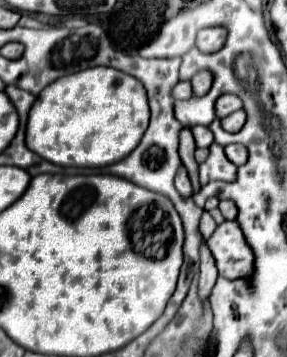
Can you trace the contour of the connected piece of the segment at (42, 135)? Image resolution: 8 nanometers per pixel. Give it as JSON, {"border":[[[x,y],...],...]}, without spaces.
{"border":[[[87,68],[71,76],[63,76],[51,82],[35,100],[29,122],[27,122],[27,148],[31,148],[41,158],[59,166],[109,166],[131,154],[141,142],[149,124],[149,104],[145,86],[115,68]]]}

